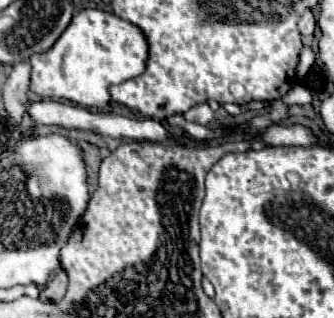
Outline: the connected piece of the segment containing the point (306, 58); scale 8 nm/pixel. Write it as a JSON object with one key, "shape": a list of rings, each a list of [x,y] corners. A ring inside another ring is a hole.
{"shape":[[[304,47],[302,49],[302,53],[300,53],[300,61],[298,61],[298,77],[302,79],[306,73],[308,73],[308,69],[312,67],[312,63],[314,63],[314,51],[312,51],[312,47]]]}

